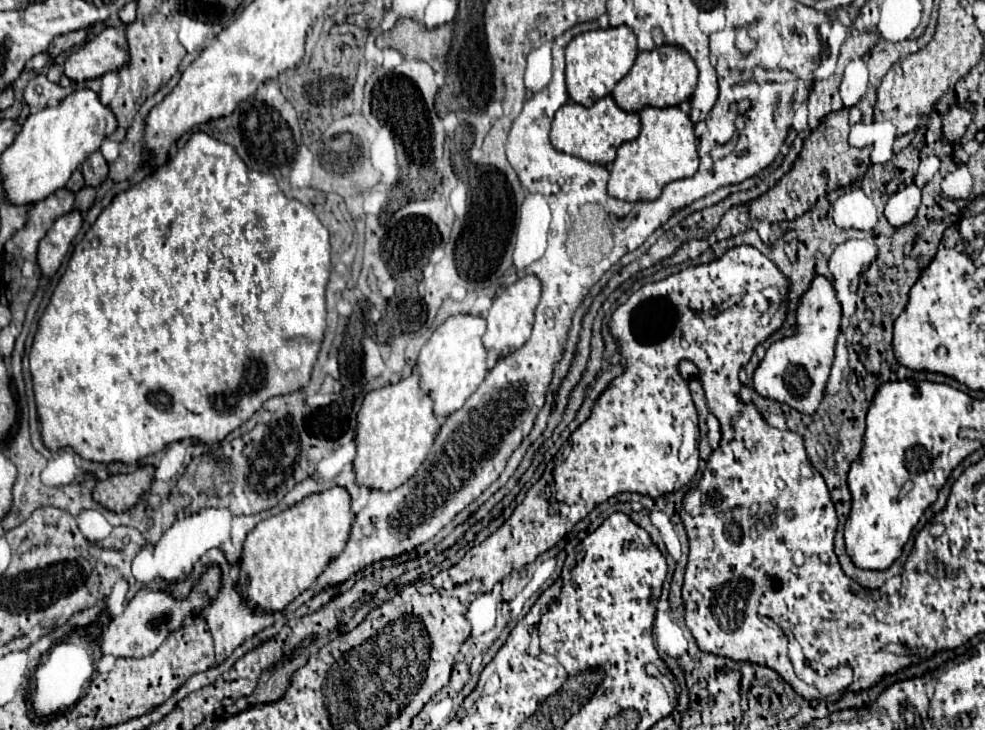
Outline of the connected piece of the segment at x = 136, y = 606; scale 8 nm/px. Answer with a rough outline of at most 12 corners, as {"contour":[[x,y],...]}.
{"contour":[[211,567],[187,601],[141,589],[101,637],[101,655],[145,657],[219,591]]}

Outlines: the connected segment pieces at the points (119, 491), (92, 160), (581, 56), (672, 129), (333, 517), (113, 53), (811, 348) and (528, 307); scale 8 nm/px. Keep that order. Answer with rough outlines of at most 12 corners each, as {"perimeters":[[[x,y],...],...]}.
{"perimeters":[[[153,467],[97,481],[93,499],[125,513],[153,483]],[[95,151],[81,165],[85,183],[99,187],[109,175],[101,151]],[[627,25],[577,35],[565,52],[569,97],[607,97],[637,59]],[[645,107],[607,193],[655,201],[697,173],[697,139],[679,107]],[[343,487],[261,521],[237,587],[283,611],[345,547]],[[107,27],[67,57],[75,83],[129,63],[125,31]],[[825,277],[795,335],[753,375],[761,397],[813,415],[835,359],[841,305]],[[539,279],[493,299],[483,345],[505,357],[529,341]]]}

